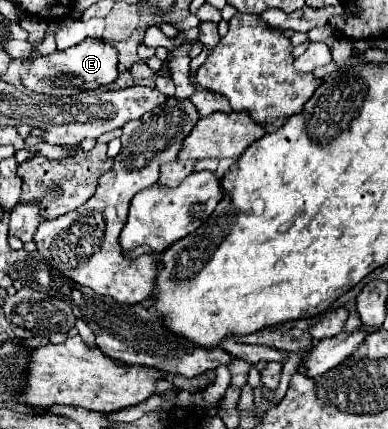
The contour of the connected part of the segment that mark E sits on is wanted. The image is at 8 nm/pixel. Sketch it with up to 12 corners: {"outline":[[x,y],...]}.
{"outline":[[87,37],[21,67],[23,85],[77,95],[117,79],[117,51]]}

